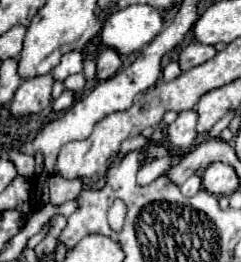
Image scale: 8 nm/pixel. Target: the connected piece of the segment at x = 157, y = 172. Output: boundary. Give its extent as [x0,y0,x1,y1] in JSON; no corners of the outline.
[138,157,170,185]

